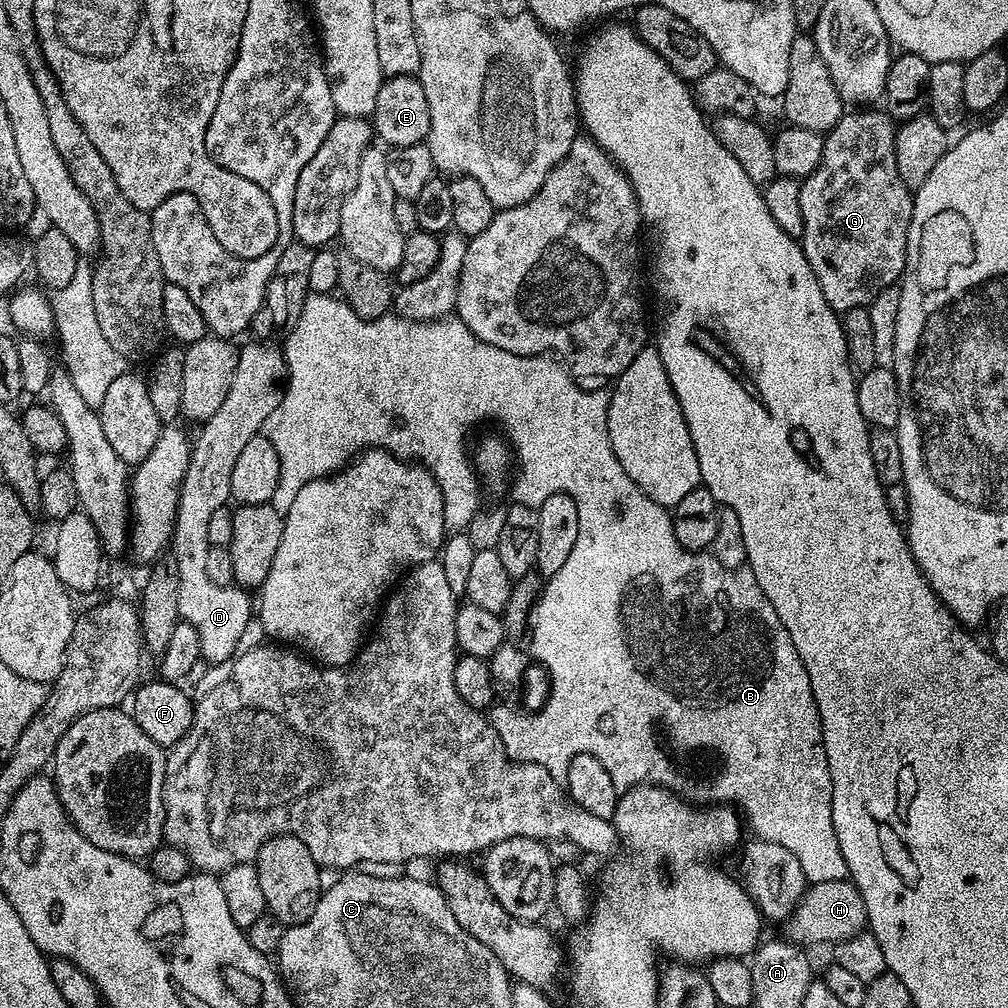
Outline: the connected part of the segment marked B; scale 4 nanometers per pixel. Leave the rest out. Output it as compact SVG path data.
M309 294L306 302L302 306L302 314L298 318L298 322L292 327L291 332L287 333L288 348L283 349L284 359L286 361L286 383L282 388L282 395L278 406L276 406L266 418L262 434L266 438L270 438L270 446L274 446L274 450L278 450L278 462L280 463L280 473L278 474L278 490L274 490L270 501L272 508L278 510L281 514L290 510L290 502L294 502L294 498L298 494L298 490L302 490L302 486L306 486L315 480L321 480L324 476L330 476L334 472L340 471L345 464L349 463L353 458L360 455L365 450L374 448L382 448L389 452L392 456L397 456L399 460L409 462L419 462L431 472L432 476L438 482L438 486L442 490L442 498L444 499L444 527L449 533L463 533L467 529L470 518L474 518L474 514L482 507L482 489L477 481L476 473L470 459L469 445L464 445L464 439L468 436L468 431L475 424L480 424L484 419L497 420L504 429L503 435L506 437L509 445L514 449L514 460L518 465L518 471L514 476L514 492L516 488L515 503L532 504L550 498L550 494L561 492L562 494L570 494L570 498L574 498L574 506L578 506L578 542L574 542L574 550L570 550L570 558L566 558L566 563L560 569L558 574L547 577L544 592L540 595L540 600L532 607L532 619L530 621L530 652L533 657L536 656L544 663L544 668L548 671L548 676L552 679L552 693L548 696L548 701L544 704L544 709L541 712L536 712L533 716L523 716L520 712L515 712L513 705L508 702L496 702L492 707L487 709L486 715L492 729L498 734L498 738L502 742L509 760L522 764L537 764L548 771L555 780L561 782L566 778L566 770L570 766L570 762L578 755L585 752L586 754L594 754L594 758L598 758L598 762L602 762L602 766L606 766L610 770L610 774L616 778L617 793L623 794L629 788L634 788L638 784L659 784L665 788L669 788L672 780L678 774L678 768L672 765L672 760L666 753L660 749L660 740L656 737L656 724L661 724L666 731L672 735L672 740L676 744L681 744L684 748L697 748L697 750L710 750L716 748L716 752L724 752L724 784L720 784L719 799L721 802L727 802L729 805L735 806L742 813L743 819L753 828L755 835L759 839L766 842L774 842L778 846L786 846L786 850L790 850L790 854L794 854L794 858L798 858L799 864L802 865L802 874L808 879L809 885L817 884L818 882L838 882L839 880L849 879L848 867L842 858L842 850L838 846L838 838L834 834L834 818L832 817L832 779L830 778L830 766L826 762L826 750L824 749L824 735L822 734L822 726L820 725L820 715L818 714L818 706L814 702L814 690L810 690L810 674L806 674L806 666L802 666L798 650L794 650L794 642L790 642L790 634L786 634L786 626L778 618L778 614L774 614L774 606L770 606L770 602L766 598L766 594L762 594L762 586L758 586L758 578L754 578L751 568L745 566L742 568L727 568L722 566L722 562L718 562L712 557L711 551L688 551L680 544L679 538L675 534L675 526L673 517L670 515L669 509L663 508L658 502L654 502L645 492L638 487L633 480L626 474L626 470L622 470L622 462L618 462L618 458L614 454L614 450L610 446L610 434L608 433L608 397L607 391L596 388L593 392L587 392L584 388L579 388L577 381L570 375L569 369L565 367L559 359L553 358L551 355L545 354L542 356L515 356L506 350L502 350L498 346L490 346L486 342L482 342L476 337L470 329L466 327L458 318L443 318L434 320L407 320L399 314L389 314L383 316L380 320L363 320L358 314L354 314L354 310L349 304L344 303L343 299L337 298L332 294Z

